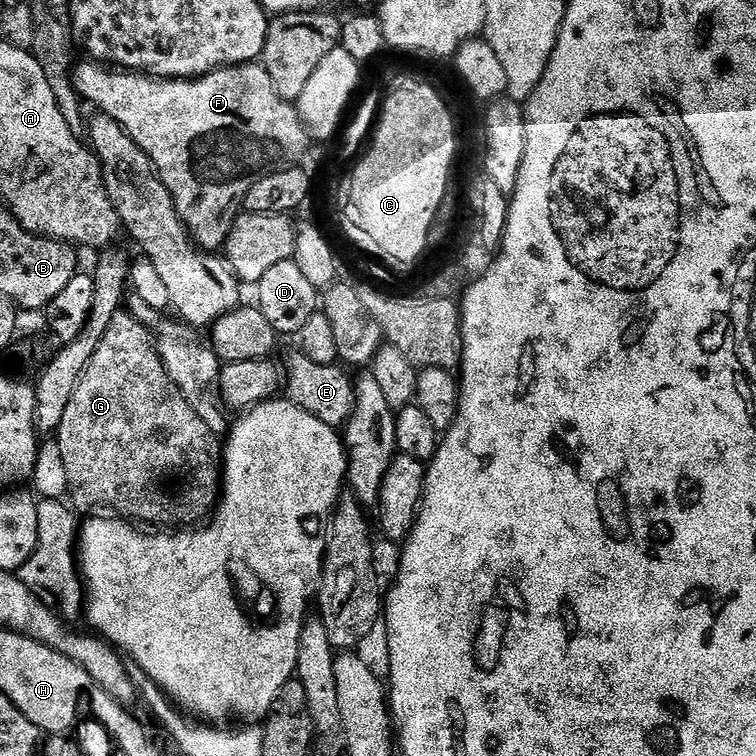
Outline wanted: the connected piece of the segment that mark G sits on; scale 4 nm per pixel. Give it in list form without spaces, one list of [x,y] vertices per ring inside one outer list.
[[[127,310],[117,312],[114,322],[110,322],[110,330],[106,330],[94,358],[90,358],[82,378],[70,394],[70,406],[66,406],[66,414],[62,414],[62,422],[58,429],[58,437],[60,436],[58,457],[64,463],[70,499],[72,498],[78,507],[96,508],[92,510],[111,510],[129,521],[139,522],[144,526],[196,526],[215,509],[218,503],[218,497],[222,491],[222,464],[217,453],[216,456],[212,453],[213,434],[208,431],[206,423],[202,422],[202,419],[194,412],[179,386],[170,380],[166,366],[160,360],[160,355],[157,352],[153,333],[148,333],[140,323],[141,321]]]

